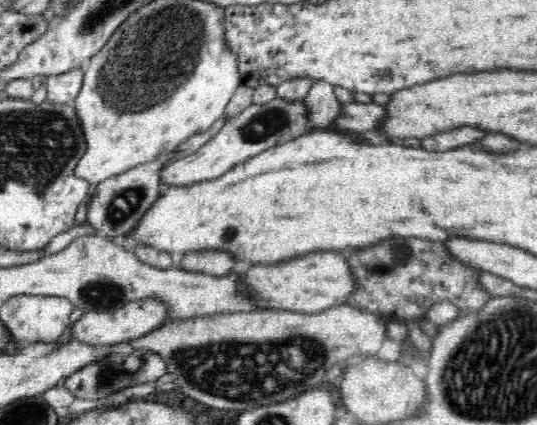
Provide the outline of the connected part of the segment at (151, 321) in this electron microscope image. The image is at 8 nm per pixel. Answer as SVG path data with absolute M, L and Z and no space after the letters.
M149 297L139 302L129 302L123 308L108 313L85 311L71 328L71 338L93 346L113 346L125 343L146 335L158 329L167 318L168 305L155 297Z

